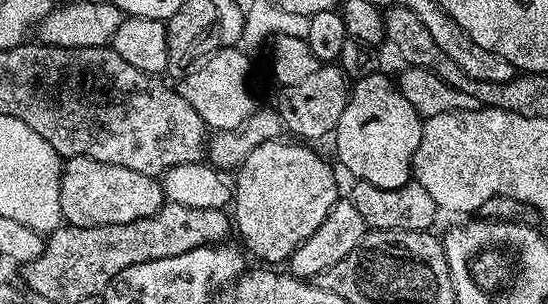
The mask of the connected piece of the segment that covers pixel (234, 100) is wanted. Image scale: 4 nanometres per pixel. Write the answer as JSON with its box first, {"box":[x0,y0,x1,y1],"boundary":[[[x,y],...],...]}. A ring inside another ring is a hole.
{"box":[176,47,254,131],"boundary":[[[222,47],[211,53],[198,64],[187,66],[182,79],[176,83],[176,90],[200,113],[207,128],[214,131],[235,131],[243,127],[254,116],[254,91],[250,88],[250,59],[234,47]]]}

